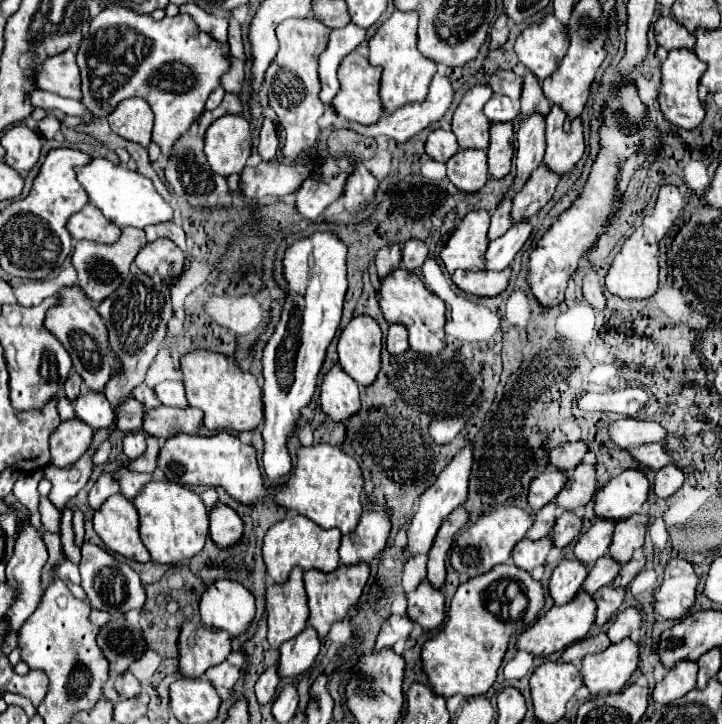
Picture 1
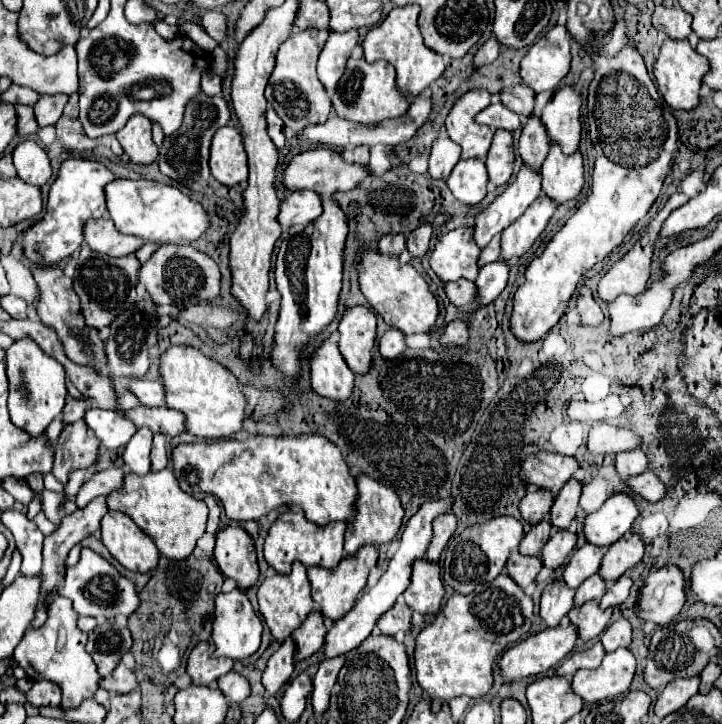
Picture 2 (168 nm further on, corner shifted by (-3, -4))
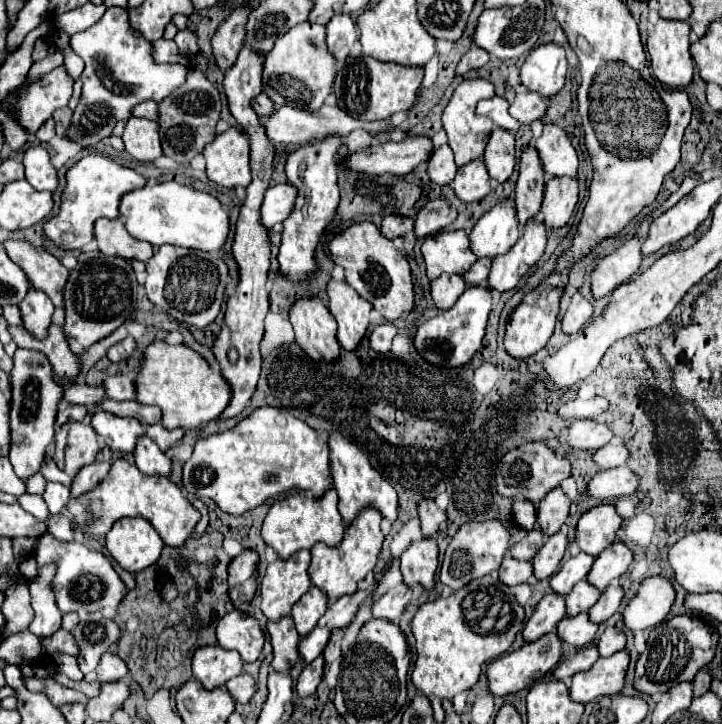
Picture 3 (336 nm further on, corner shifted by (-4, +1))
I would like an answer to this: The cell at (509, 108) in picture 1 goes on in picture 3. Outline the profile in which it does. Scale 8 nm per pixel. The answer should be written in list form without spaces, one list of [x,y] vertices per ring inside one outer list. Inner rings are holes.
[[[492,97],[492,99],[484,99],[484,101],[480,101],[478,103],[478,109],[476,109],[476,113],[480,113],[480,115],[486,115],[486,117],[490,117],[498,127],[502,127],[502,129],[506,129],[506,131],[510,131],[510,133],[516,133],[518,131],[518,127],[520,127],[520,123],[508,113],[508,101],[504,99],[504,97]]]

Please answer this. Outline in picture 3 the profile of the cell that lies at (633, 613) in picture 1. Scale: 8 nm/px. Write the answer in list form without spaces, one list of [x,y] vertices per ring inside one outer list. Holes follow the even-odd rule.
[[[606,627],[606,631],[602,633],[602,637],[598,639],[598,653],[600,657],[610,657],[616,651],[622,651],[626,645],[626,637],[622,631],[618,631],[616,627]]]

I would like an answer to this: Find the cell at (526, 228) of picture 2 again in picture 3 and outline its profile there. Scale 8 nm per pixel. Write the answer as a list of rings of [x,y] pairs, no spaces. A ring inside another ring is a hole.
[[[534,219],[524,227],[524,235],[516,241],[516,247],[508,255],[492,261],[492,269],[486,287],[496,293],[506,293],[518,287],[520,279],[540,261],[546,247],[546,227],[542,221]]]

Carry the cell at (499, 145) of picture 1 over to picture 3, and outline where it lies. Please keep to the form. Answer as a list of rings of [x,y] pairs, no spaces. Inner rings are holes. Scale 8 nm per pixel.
[[[504,129],[492,131],[490,141],[486,145],[486,153],[484,153],[484,163],[490,177],[496,179],[498,183],[504,183],[512,175],[516,165],[514,135]]]

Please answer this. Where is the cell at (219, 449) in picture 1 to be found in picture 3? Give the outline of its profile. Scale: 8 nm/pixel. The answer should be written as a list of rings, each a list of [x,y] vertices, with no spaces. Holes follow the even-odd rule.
[[[260,407],[254,409],[248,417],[244,417],[236,427],[212,433],[204,439],[200,439],[194,445],[192,457],[184,465],[184,489],[194,497],[208,497],[216,501],[216,505],[232,515],[242,515],[244,511],[250,511],[258,505],[262,505],[270,497],[278,497],[288,491],[308,491],[314,497],[324,495],[326,489],[330,489],[328,483],[330,471],[328,471],[328,445],[320,435],[308,427],[306,423],[300,423],[294,415],[290,415],[284,409],[274,407]]]

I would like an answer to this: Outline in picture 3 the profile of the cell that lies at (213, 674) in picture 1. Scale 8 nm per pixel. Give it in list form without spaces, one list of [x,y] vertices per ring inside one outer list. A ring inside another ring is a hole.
[[[240,673],[226,683],[226,689],[238,703],[248,703],[256,691],[256,681],[248,673]]]

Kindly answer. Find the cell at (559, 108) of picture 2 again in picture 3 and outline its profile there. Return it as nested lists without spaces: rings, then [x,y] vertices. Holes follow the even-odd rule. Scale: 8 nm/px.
[[[546,125],[540,139],[534,141],[546,177],[576,177],[578,155],[568,133],[560,125]]]

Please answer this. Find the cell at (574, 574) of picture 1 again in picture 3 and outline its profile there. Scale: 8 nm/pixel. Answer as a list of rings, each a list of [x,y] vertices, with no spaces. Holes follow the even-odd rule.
[[[546,593],[522,629],[524,641],[532,643],[538,641],[542,635],[552,633],[560,623],[560,619],[564,619],[564,615],[566,615],[564,597],[556,593]]]

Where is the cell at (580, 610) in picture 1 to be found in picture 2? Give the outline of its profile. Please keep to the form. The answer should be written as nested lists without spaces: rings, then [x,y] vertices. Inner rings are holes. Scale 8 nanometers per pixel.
[[[559,624],[555,628],[545,628],[521,642],[517,642],[515,646],[511,646],[503,658],[499,660],[499,668],[501,668],[501,674],[507,682],[511,680],[519,680],[519,678],[527,678],[527,676],[539,676],[541,672],[545,672],[547,668],[559,664],[573,648],[575,648],[575,642],[579,638],[579,630],[577,626],[573,624]]]

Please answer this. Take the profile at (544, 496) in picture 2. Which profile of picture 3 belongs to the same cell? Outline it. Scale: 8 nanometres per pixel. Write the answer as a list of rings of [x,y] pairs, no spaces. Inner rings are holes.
[[[514,499],[512,507],[512,521],[516,527],[524,531],[532,531],[536,525],[536,507],[526,499]]]

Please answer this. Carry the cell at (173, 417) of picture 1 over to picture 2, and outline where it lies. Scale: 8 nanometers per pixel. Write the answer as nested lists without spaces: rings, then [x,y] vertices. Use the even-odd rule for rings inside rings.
[[[137,406],[129,412],[125,412],[123,416],[127,416],[137,428],[147,426],[153,434],[169,434],[169,436],[177,436],[181,432],[185,432],[185,420],[183,420],[183,412],[179,410],[171,410],[171,408],[147,408],[147,406]]]

